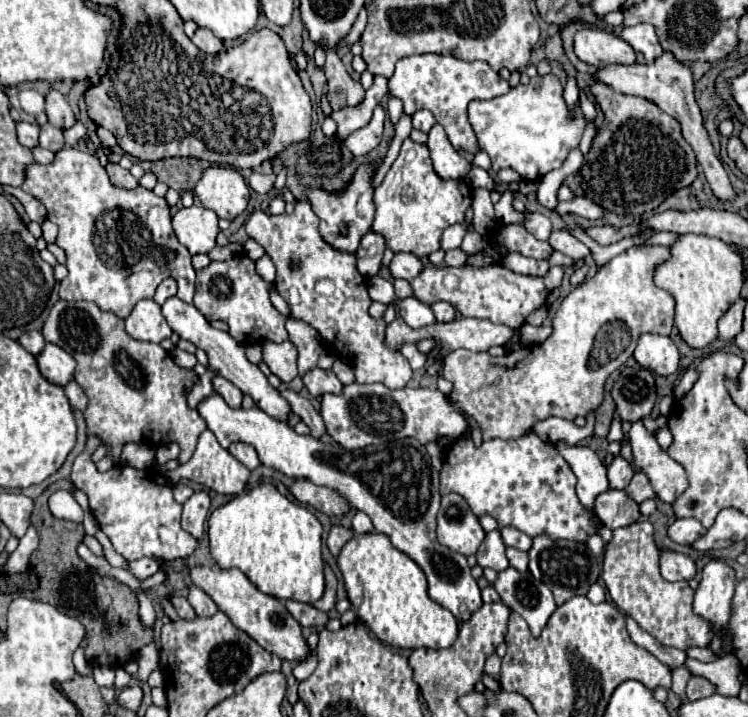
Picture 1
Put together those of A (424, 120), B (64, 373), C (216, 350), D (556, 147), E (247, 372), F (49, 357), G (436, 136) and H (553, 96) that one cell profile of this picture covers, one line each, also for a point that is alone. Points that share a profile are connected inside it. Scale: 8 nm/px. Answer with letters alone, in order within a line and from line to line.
A
B F
C E
D H
G

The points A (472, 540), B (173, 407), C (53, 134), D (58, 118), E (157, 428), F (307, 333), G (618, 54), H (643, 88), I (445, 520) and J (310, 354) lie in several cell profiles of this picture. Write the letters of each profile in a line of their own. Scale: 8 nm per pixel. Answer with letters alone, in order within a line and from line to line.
A I
B E
C
D
F J
G
H

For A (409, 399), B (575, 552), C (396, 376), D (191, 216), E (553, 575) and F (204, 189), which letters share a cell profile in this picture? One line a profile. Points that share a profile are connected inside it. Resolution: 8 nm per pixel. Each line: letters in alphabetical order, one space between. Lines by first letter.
A
B E
C
D
F

